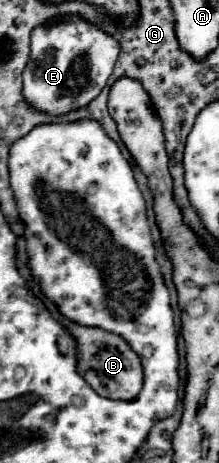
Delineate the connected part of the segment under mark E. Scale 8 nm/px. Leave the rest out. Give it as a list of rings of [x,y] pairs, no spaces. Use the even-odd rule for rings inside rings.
[[[81,16],[49,18],[31,32],[31,56],[23,70],[23,94],[33,108],[65,114],[87,106],[107,84],[121,52],[119,42]]]

